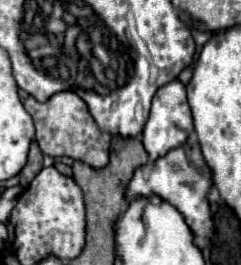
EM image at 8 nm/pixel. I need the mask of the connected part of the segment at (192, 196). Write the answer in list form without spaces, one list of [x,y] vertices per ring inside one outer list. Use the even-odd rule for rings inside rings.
[[[192,134],[186,146],[174,148],[170,150],[166,156],[140,166],[134,172],[134,178],[128,186],[128,194],[126,200],[132,200],[136,196],[150,196],[150,194],[158,194],[160,198],[164,198],[166,202],[170,202],[172,206],[176,206],[182,216],[186,218],[186,224],[202,224],[200,228],[192,228],[194,230],[194,238],[196,244],[200,248],[206,246],[210,234],[212,234],[212,220],[210,220],[210,212],[208,212],[208,192],[210,192],[210,184],[212,184],[212,174],[210,168],[206,166],[202,154],[200,154],[200,146],[196,142],[196,136]]]

